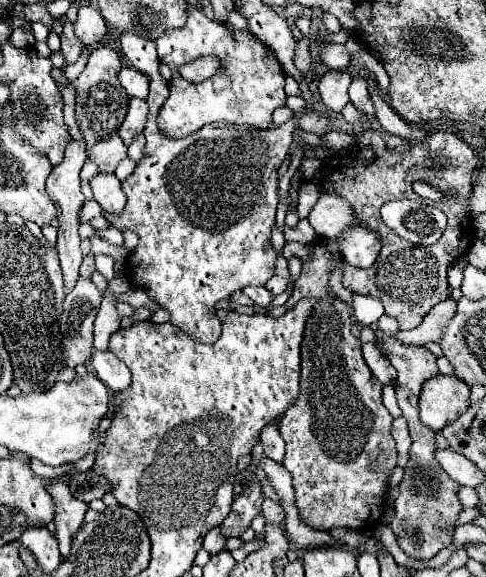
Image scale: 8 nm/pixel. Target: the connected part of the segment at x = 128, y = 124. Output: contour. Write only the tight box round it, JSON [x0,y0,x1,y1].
[118,98,148,144]

